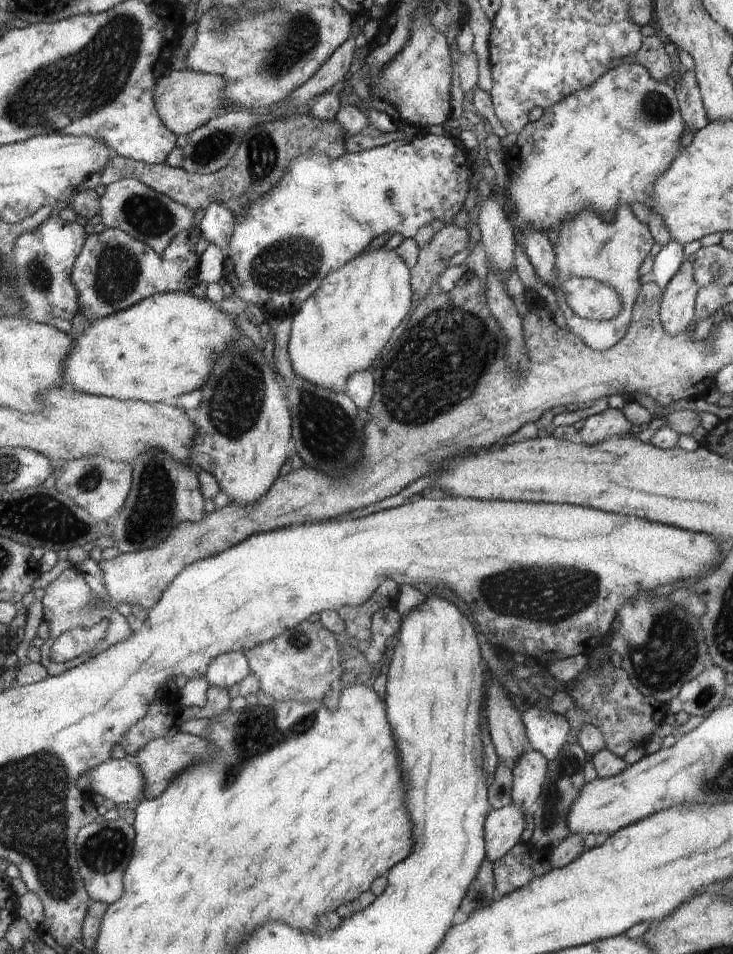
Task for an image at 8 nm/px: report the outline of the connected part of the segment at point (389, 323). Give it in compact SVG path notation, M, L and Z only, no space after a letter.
M385 245L374 252L364 252L342 268L328 272L318 290L300 305L292 317L288 352L296 376L332 392L345 392L350 375L370 368L382 346L386 346L394 330L408 316L412 295L410 269L395 250Z

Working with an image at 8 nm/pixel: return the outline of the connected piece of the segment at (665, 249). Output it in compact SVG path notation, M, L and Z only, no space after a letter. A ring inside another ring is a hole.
M676 240L666 243L653 258L652 274L654 274L655 283L660 287L660 290L666 290L668 282L680 270L685 259L684 246Z

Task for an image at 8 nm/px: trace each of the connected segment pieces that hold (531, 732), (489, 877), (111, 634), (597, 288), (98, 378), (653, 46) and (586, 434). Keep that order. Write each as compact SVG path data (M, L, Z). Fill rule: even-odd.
M530 708L521 714L529 742L529 749L543 754L548 761L560 754L562 744L569 736L566 715L554 714L539 708Z
M485 858L480 865L476 878L474 878L474 882L466 890L466 896L464 896L462 906L459 909L470 916L474 913L474 910L486 908L490 902L500 900L500 898L501 894L497 892L494 886L493 864L488 858Z
M72 564L70 568L64 570L58 578L51 582L45 589L45 595L41 602L43 604L43 620L48 624L49 636L45 640L40 649L41 665L46 668L50 676L55 676L59 673L64 673L70 668L80 666L84 662L88 662L90 658L94 658L100 652L108 650L108 648L118 642L128 640L134 630L135 624L128 618L124 617L115 608L110 608L106 604L96 604L95 593L90 589L84 578L80 576L80 571ZM100 621L107 621L106 638L102 640L99 647L78 656L78 658L69 660L68 662L55 663L50 660L50 648L56 639L64 632L74 627L88 628L98 624Z
M570 278L558 284L567 298L570 310L588 320L610 320L622 310L622 300L612 286L600 284L589 278Z
M160 292L108 318L85 324L82 332L73 335L74 346L64 360L64 386L84 394L164 403L168 399L204 388L218 356L233 338L242 335L236 325L236 318L220 310L209 299L194 297L191 293Z
M656 35L643 36L642 48L635 55L637 63L642 65L654 80L665 82L670 76L676 76L670 57L664 51L664 44Z
M608 407L604 412L585 420L583 428L578 432L577 440L584 444L600 444L610 436L631 435L634 430L633 424L626 420L621 410Z

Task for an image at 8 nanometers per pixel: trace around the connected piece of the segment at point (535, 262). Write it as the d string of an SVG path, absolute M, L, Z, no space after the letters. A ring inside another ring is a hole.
M526 228L522 233L523 247L526 248L526 256L530 260L530 264L534 267L534 275L542 280L543 284L547 284L550 288L554 288L554 280L556 280L556 262L553 252L553 246L550 244L545 232L534 230L534 228Z

